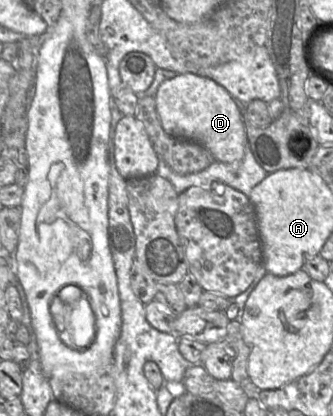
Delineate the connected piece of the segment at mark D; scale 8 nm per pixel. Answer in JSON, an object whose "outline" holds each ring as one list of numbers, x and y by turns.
{"outline":[[194,73,177,74,161,83,155,102,167,135,201,144,218,162,238,163,243,159,248,140,239,102,211,78]]}

